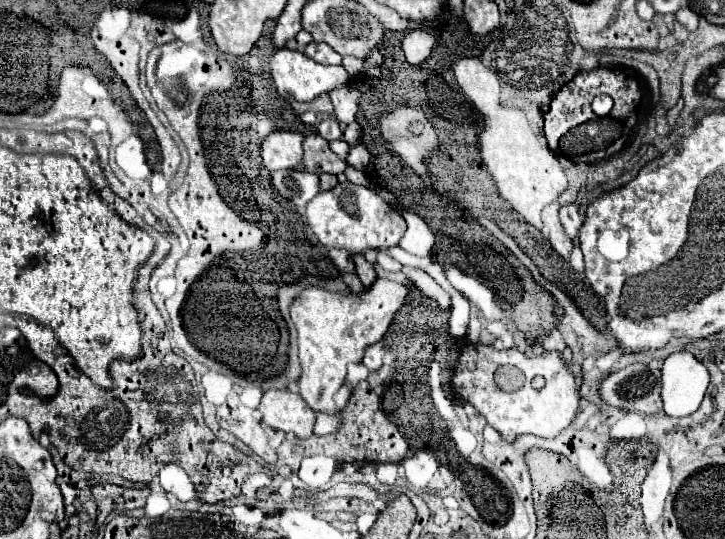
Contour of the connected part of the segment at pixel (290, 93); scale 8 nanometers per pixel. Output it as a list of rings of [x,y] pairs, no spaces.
[[[282,48],[276,54],[272,54],[272,58],[270,58],[270,74],[274,78],[278,94],[282,98],[294,98],[298,102],[314,100],[320,94],[326,94],[326,92],[332,92],[334,88],[344,86],[346,80],[348,80],[348,72],[346,72],[346,68],[342,64],[340,66],[324,66],[324,64],[314,62],[306,54],[302,54],[298,50],[292,52],[288,48]]]

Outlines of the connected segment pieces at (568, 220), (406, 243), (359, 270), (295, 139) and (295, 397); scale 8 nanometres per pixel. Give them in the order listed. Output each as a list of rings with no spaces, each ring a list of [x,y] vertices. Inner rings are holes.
[[[570,202],[570,204],[566,204],[566,206],[560,208],[560,222],[562,222],[566,234],[568,234],[572,240],[576,240],[578,228],[582,226],[582,216],[580,216],[580,212],[578,212],[578,204],[576,204],[576,202]]]
[[[406,210],[402,212],[402,216],[408,224],[408,230],[406,230],[400,246],[414,256],[432,256],[434,234],[428,228],[428,224],[418,214],[412,214],[412,212],[406,212]]]
[[[354,254],[352,260],[354,260],[354,264],[356,264],[356,274],[360,276],[362,284],[364,284],[364,286],[370,286],[370,284],[374,282],[374,278],[376,278],[376,272],[374,272],[372,264],[370,264],[362,254]]]
[[[278,130],[272,132],[262,142],[262,162],[268,170],[282,170],[282,168],[298,168],[302,164],[302,140],[304,134],[300,132],[286,132]]]
[[[268,388],[262,394],[262,402],[258,406],[262,414],[262,422],[268,426],[282,430],[286,434],[294,434],[306,438],[314,426],[314,412],[304,402],[304,398],[290,388]]]

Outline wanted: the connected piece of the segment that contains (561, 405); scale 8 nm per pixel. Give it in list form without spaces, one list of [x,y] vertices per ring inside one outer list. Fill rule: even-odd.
[[[466,346],[458,368],[452,378],[454,390],[466,398],[480,414],[486,416],[488,424],[494,426],[504,440],[512,442],[518,434],[536,434],[552,438],[556,432],[562,432],[574,420],[574,414],[580,406],[580,384],[576,382],[574,370],[562,358],[562,352],[544,352],[540,356],[504,356],[506,352],[494,350],[492,346]],[[502,364],[516,366],[516,376],[520,376],[520,386],[514,392],[504,392],[494,382],[494,372]]]

